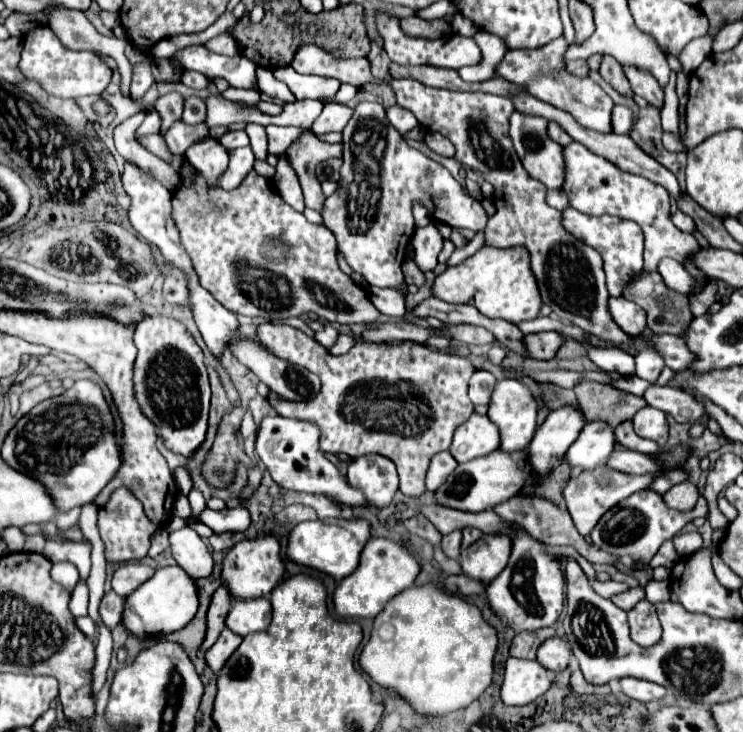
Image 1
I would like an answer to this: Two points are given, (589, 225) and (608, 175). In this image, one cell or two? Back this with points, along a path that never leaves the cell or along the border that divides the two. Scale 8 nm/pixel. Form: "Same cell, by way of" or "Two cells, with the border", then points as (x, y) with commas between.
Two cells, with the border (571, 207), (590, 216), (612, 215), (636, 223), (637, 227), (641, 228), (641, 235), (644, 237), (643, 269)

